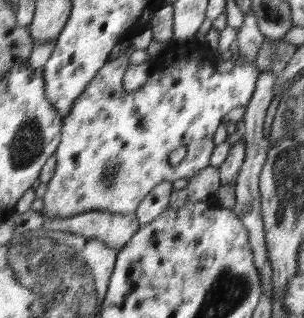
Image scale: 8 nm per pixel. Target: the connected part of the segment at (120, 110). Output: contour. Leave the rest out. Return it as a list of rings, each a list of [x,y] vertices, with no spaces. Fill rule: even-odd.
[[[125,54],[105,63],[101,76],[85,87],[85,96],[73,104],[73,112],[65,116],[64,128],[61,131],[61,145],[55,152],[56,168],[51,181],[46,184],[44,205],[41,215],[45,220],[64,219],[89,211],[109,211],[121,214],[135,214],[139,202],[161,182],[175,182],[179,179],[190,179],[209,167],[209,156],[213,154],[215,144],[213,134],[221,118],[243,106],[247,108],[252,100],[258,70],[249,63],[237,59],[229,72],[217,72],[213,66],[195,66],[191,60],[177,62],[171,68],[152,72],[149,78],[137,90],[127,91],[123,86],[123,77],[130,67],[130,56]],[[185,146],[187,156],[178,166],[171,166],[169,155],[177,148]]]

